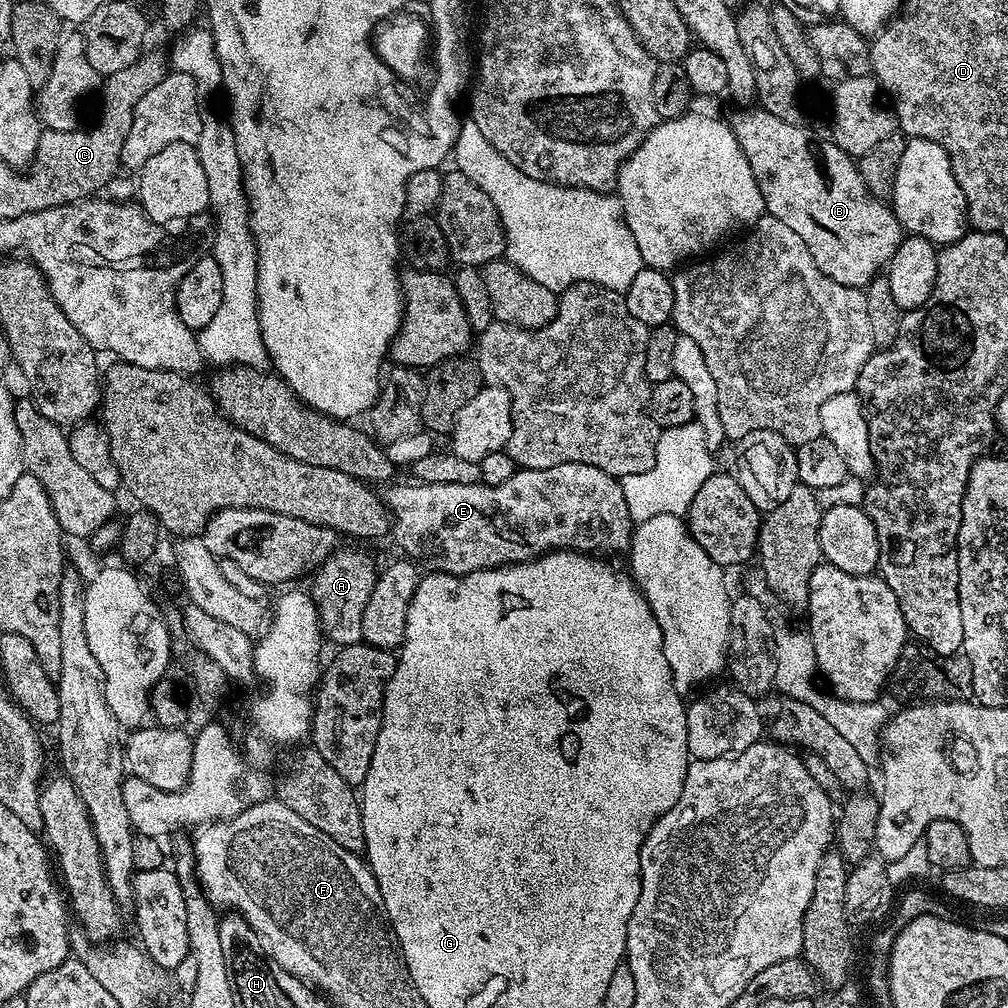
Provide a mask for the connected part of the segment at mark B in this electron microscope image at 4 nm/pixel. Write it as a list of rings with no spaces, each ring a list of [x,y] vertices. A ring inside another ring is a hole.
[[[759,106],[753,108],[753,112],[736,110],[740,112],[733,114],[730,127],[738,138],[738,146],[742,146],[742,154],[746,154],[746,162],[750,162],[758,190],[764,196],[767,215],[778,218],[778,222],[786,222],[786,226],[806,242],[806,250],[810,250],[810,258],[814,258],[822,274],[834,278],[834,282],[842,286],[864,290],[876,276],[881,275],[882,269],[898,250],[902,229],[896,221],[896,213],[885,201],[868,193],[857,161],[847,156],[831,139],[819,140],[808,126],[782,122],[782,118],[774,118],[774,114]]]

